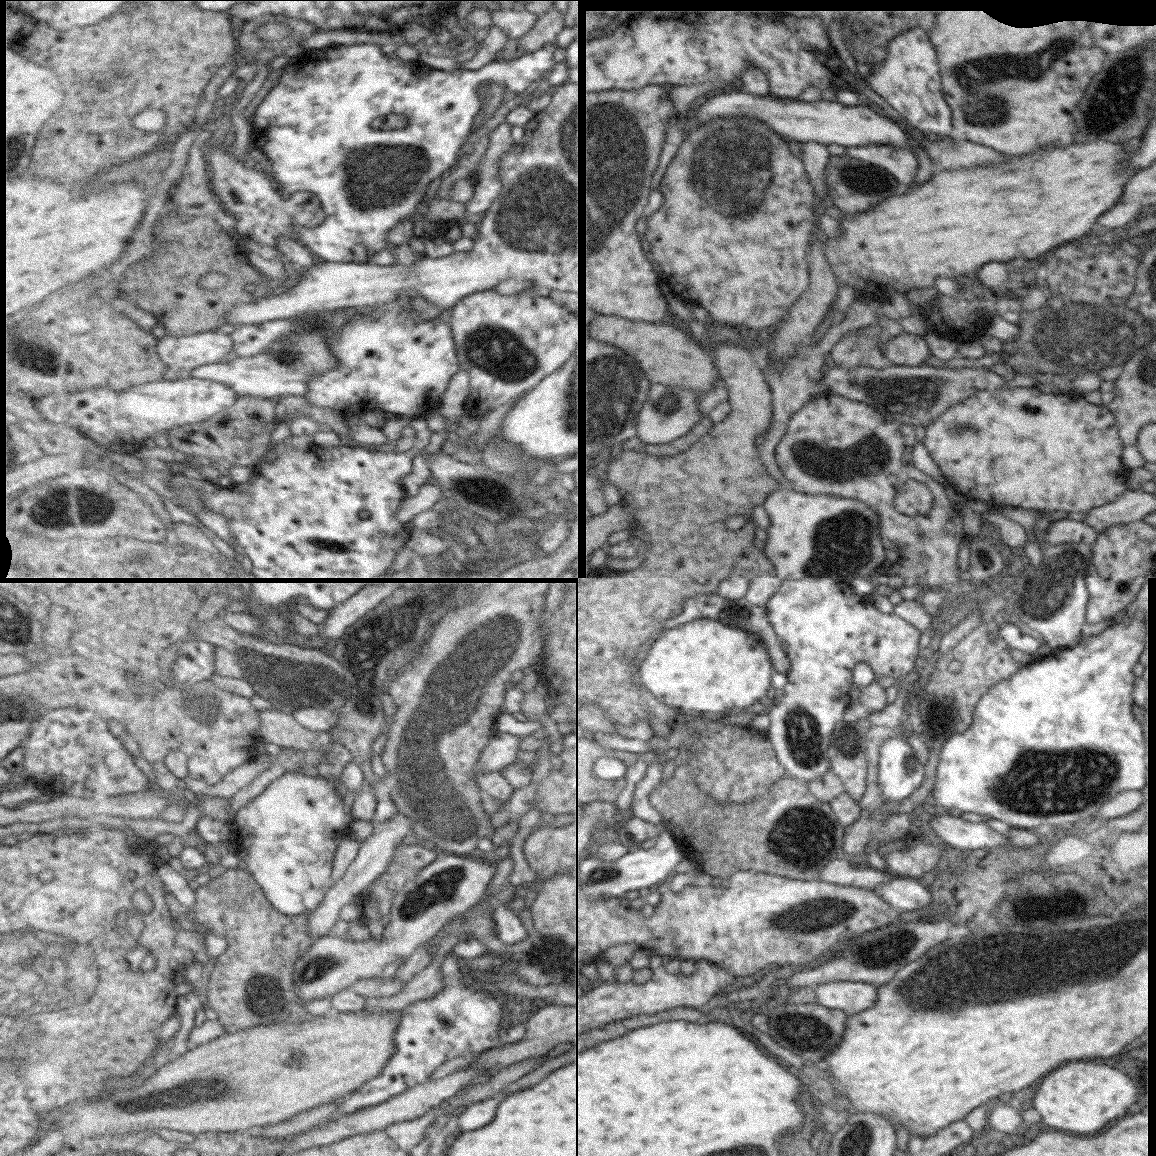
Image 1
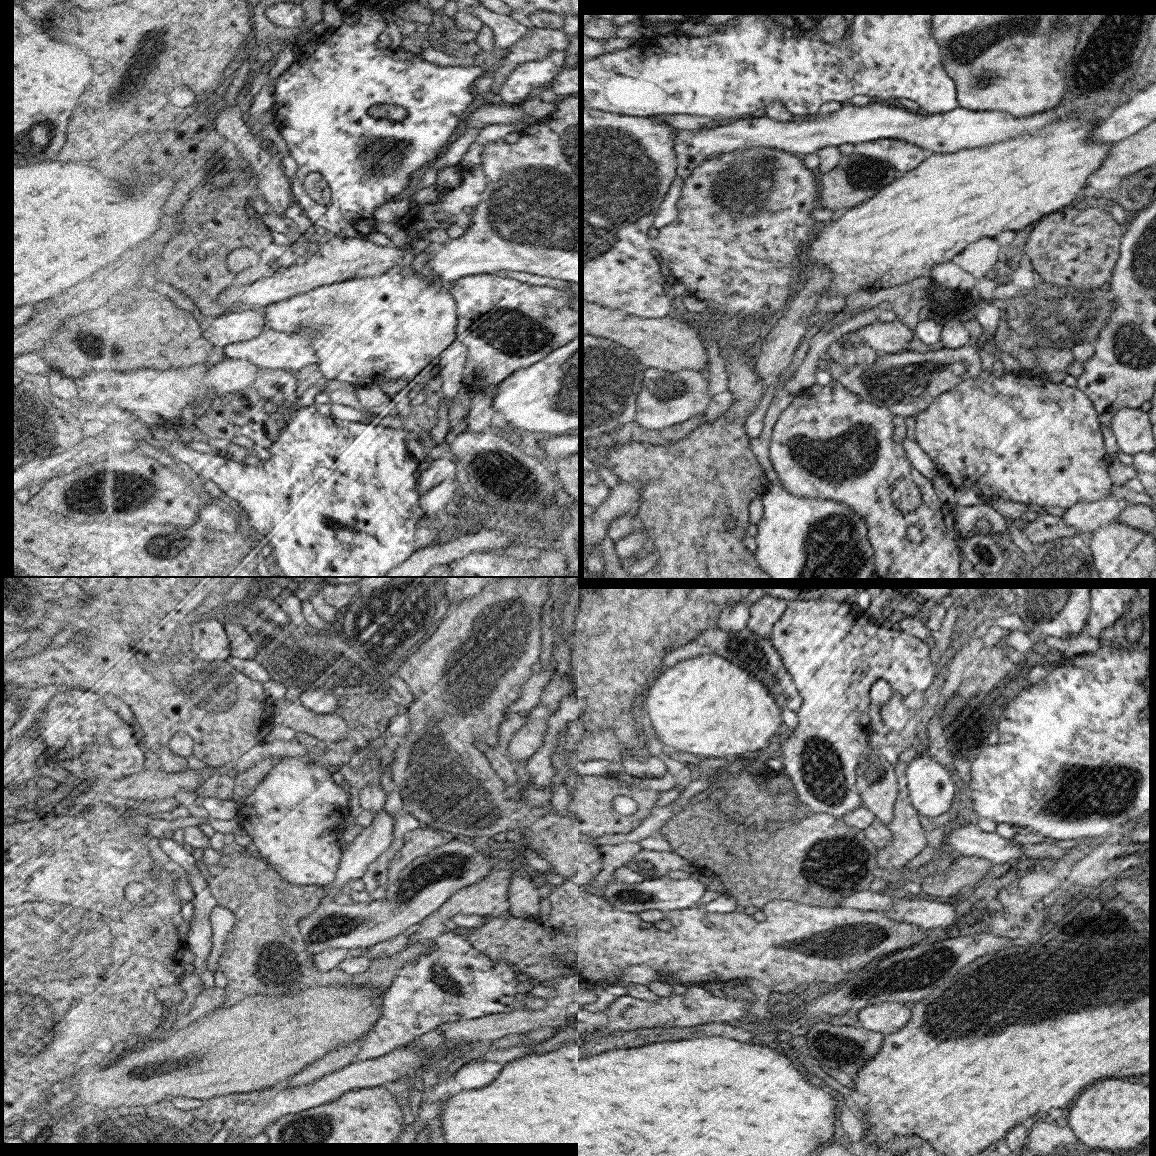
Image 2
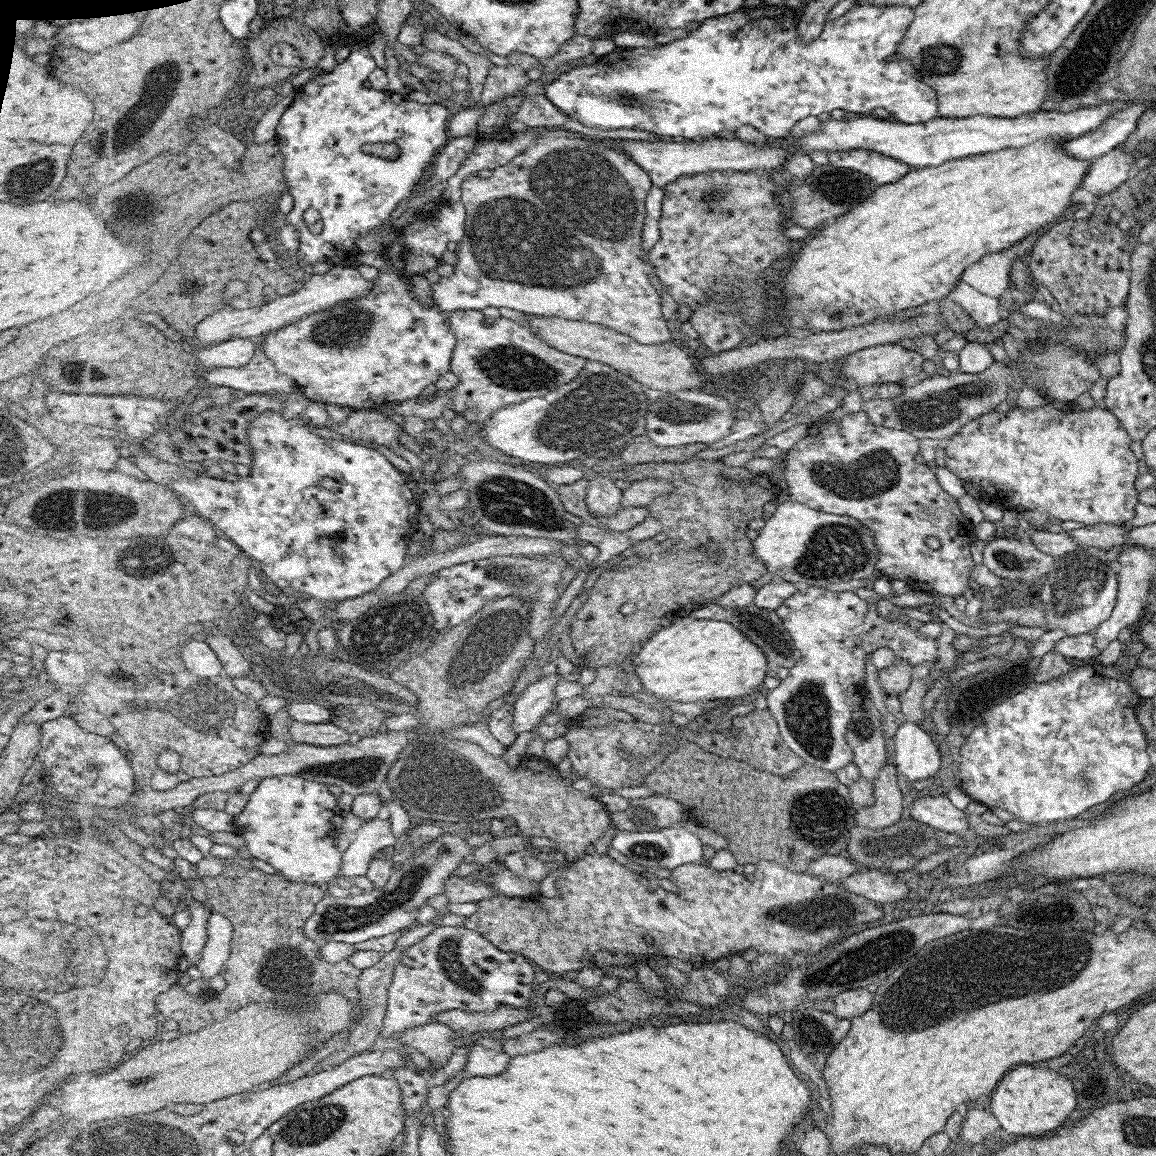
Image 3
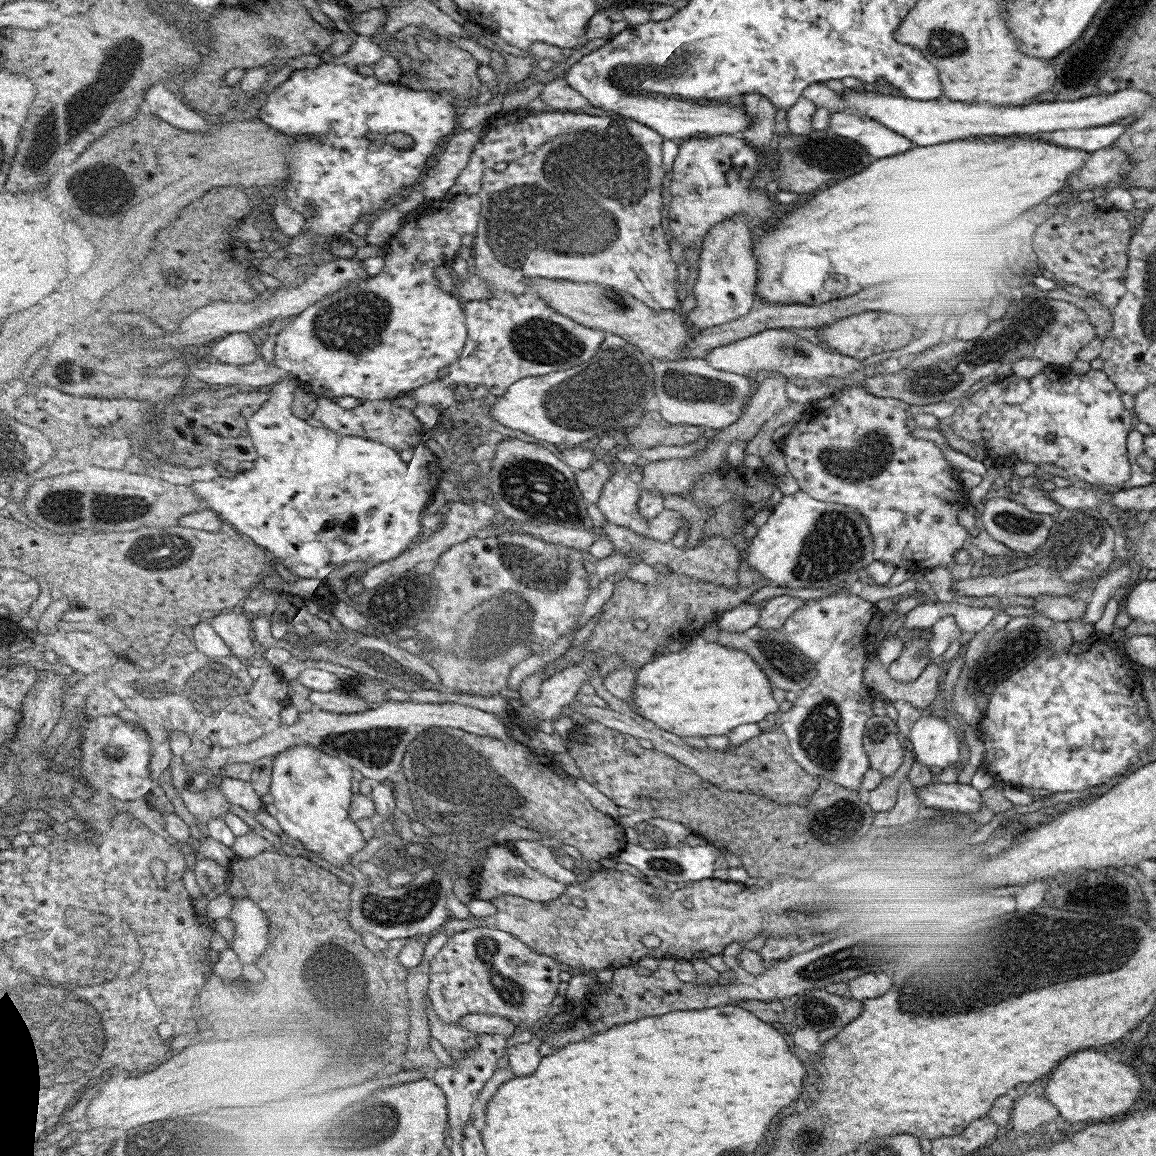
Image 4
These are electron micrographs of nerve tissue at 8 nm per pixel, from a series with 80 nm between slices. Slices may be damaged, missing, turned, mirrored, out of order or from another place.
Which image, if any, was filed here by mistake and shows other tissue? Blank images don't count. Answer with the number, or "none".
none

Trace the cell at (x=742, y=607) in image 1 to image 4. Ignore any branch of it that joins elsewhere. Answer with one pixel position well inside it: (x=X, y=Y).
(x=786, y=666)

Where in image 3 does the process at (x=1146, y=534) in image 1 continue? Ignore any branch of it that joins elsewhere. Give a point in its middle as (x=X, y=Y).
(x=1140, y=566)

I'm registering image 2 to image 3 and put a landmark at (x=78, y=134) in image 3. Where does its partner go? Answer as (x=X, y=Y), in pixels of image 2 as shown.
(x=72, y=99)

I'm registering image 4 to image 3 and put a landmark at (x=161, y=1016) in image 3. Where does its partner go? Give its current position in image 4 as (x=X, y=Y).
(x=197, y=1015)

